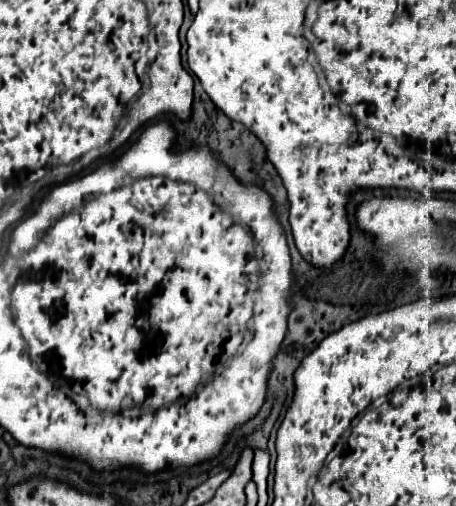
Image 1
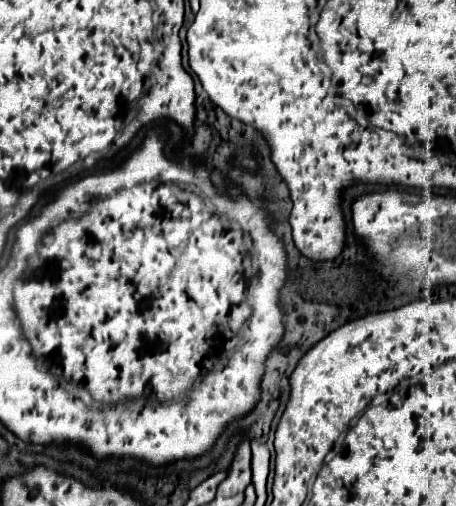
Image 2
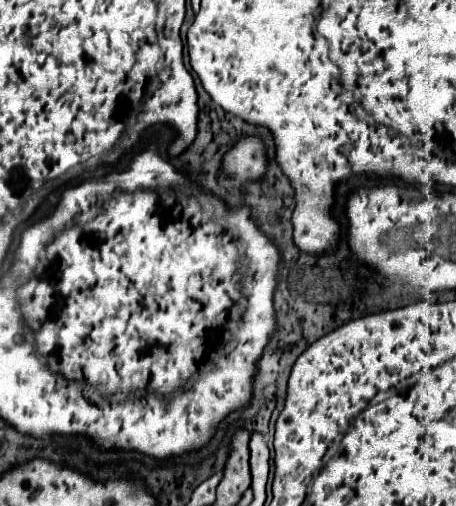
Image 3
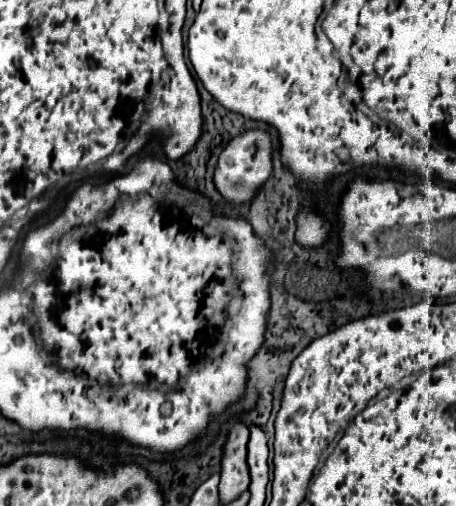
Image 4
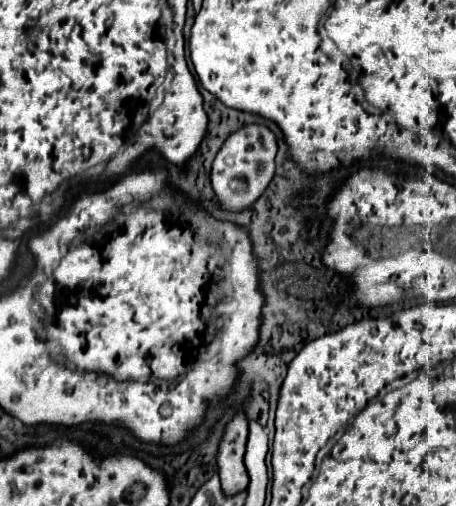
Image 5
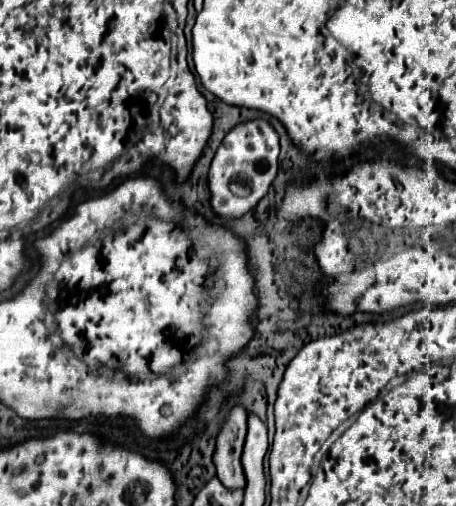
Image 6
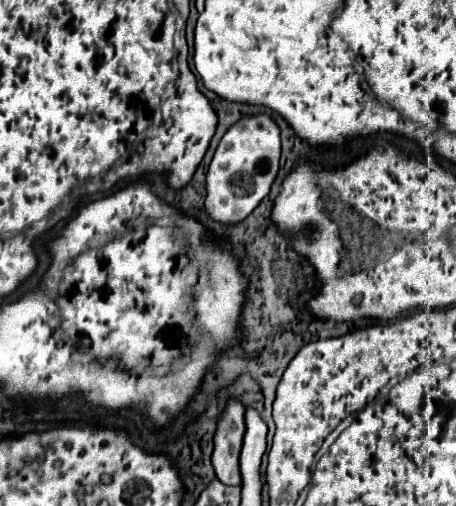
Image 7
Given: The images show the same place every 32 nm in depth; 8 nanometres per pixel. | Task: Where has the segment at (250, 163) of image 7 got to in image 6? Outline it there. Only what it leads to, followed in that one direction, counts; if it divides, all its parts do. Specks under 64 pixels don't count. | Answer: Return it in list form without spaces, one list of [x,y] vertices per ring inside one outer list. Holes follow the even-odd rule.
[[[252,120],[238,124],[222,140],[208,174],[212,208],[220,216],[242,216],[252,210],[260,196],[268,192],[270,182],[278,172],[278,134],[266,120]]]

